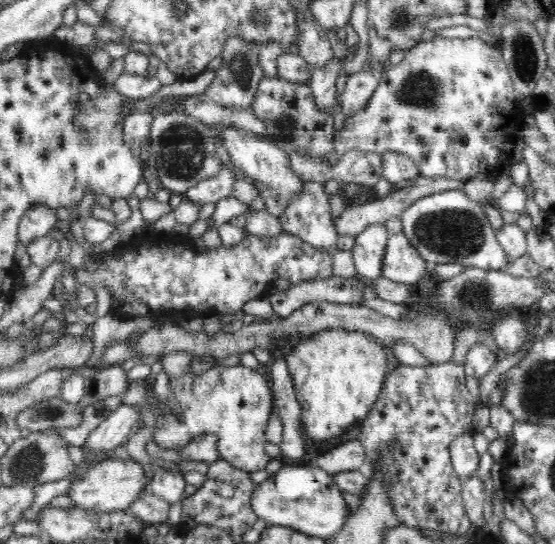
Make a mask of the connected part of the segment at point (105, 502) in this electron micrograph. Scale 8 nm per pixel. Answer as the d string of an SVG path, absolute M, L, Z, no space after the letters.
M108 458L90 465L87 471L72 481L67 495L74 507L97 512L127 511L129 505L148 492L144 467L131 459Z

